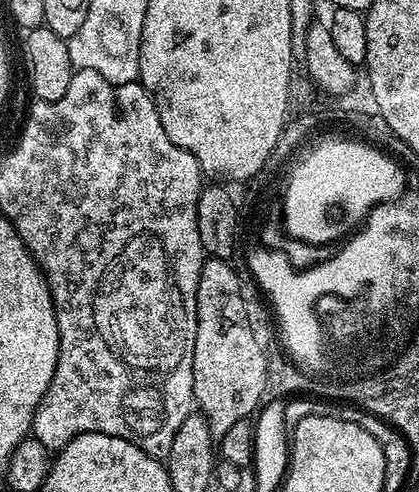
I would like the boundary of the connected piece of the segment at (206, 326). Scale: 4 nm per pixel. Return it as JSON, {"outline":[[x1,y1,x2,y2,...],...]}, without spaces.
{"outline":[[207,259,200,270,196,294,196,346,192,358,194,403,205,416,210,432,220,438,236,422,253,417,265,394,266,354,250,325,250,312,242,297,239,269,230,260]]}

